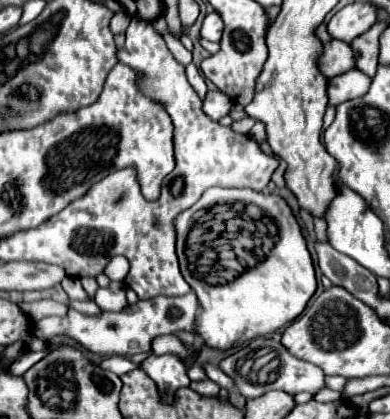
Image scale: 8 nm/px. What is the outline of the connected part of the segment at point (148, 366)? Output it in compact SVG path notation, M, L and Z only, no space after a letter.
M149 354L143 362L141 362L143 372L147 372L149 378L153 378L159 386L159 390L165 394L165 398L169 400L173 396L173 392L181 386L189 386L189 376L187 376L187 368L181 360L175 358L175 354L163 354L163 356L155 356Z

